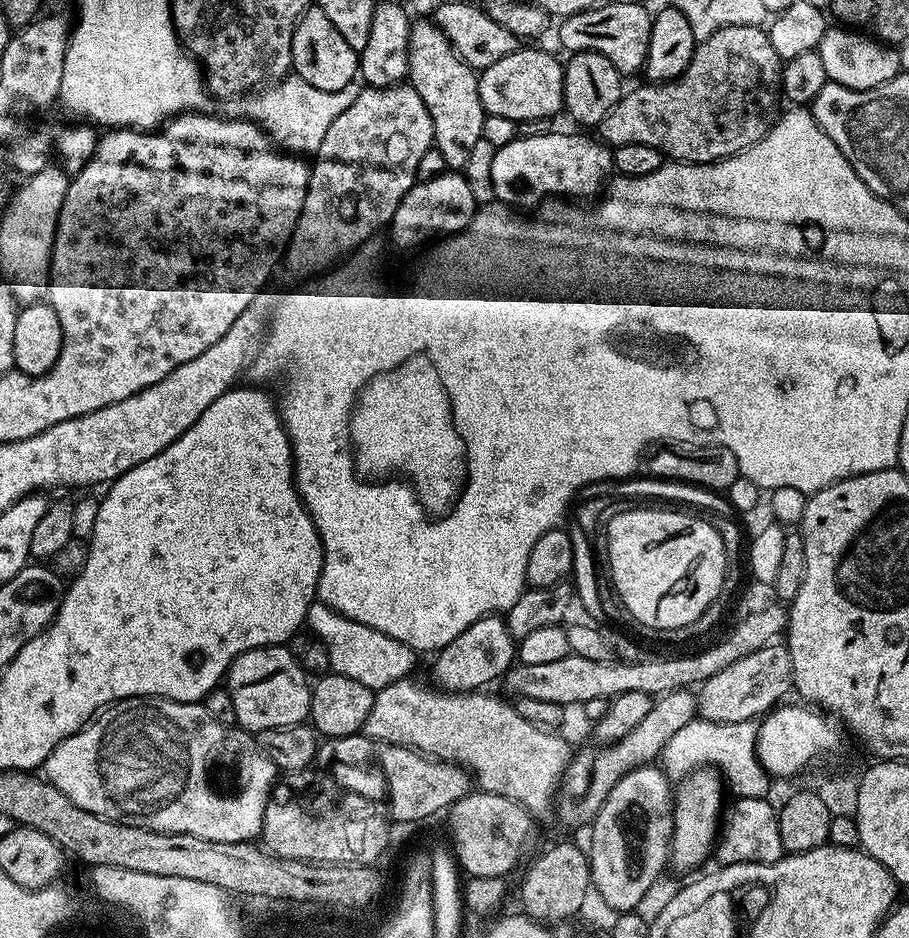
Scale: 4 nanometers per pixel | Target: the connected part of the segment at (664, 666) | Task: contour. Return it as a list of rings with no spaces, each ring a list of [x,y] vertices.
[[[775,602],[766,606],[766,610],[761,613],[751,613],[738,622],[725,640],[720,640],[693,656],[660,656],[657,660],[645,658],[638,664],[626,664],[613,662],[608,658],[595,660],[569,654],[566,658],[558,658],[558,662],[538,662],[534,666],[517,663],[502,677],[502,685],[504,684],[505,690],[509,692],[509,697],[538,698],[541,702],[554,702],[565,706],[576,703],[582,706],[594,698],[609,701],[631,691],[642,691],[653,698],[659,698],[666,692],[699,686],[714,674],[726,670],[730,662],[738,662],[738,658],[746,658],[746,654],[754,654],[754,650],[762,650],[777,643],[788,627],[788,613]]]

